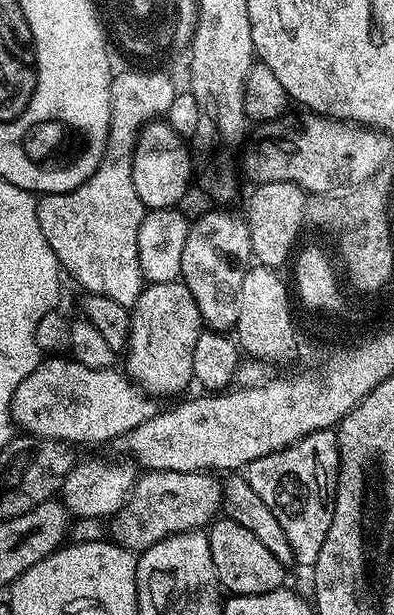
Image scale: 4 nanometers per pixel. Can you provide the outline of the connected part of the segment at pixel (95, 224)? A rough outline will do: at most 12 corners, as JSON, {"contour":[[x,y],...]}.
{"contour":[[118,71],[99,170],[37,201],[43,238],[86,293],[132,306],[146,206],[133,151],[178,89]]}

